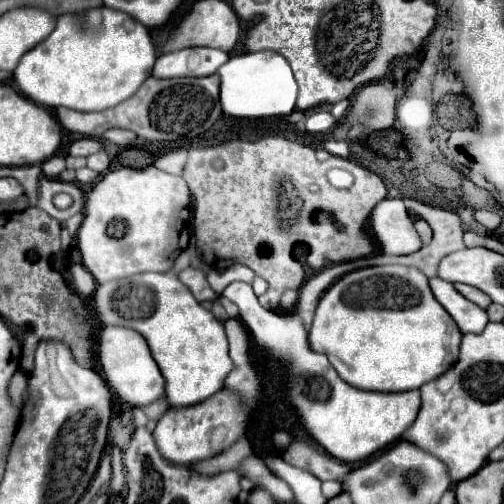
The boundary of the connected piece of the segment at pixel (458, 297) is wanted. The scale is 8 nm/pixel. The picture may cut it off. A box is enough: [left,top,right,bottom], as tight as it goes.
[430,278,488,332]

